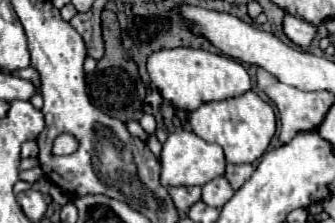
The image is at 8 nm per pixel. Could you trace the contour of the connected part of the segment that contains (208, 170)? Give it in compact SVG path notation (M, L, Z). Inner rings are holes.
M177 131L167 137L161 153L161 185L199 185L203 187L207 181L225 175L225 153L219 145L207 143L197 137L193 131Z

